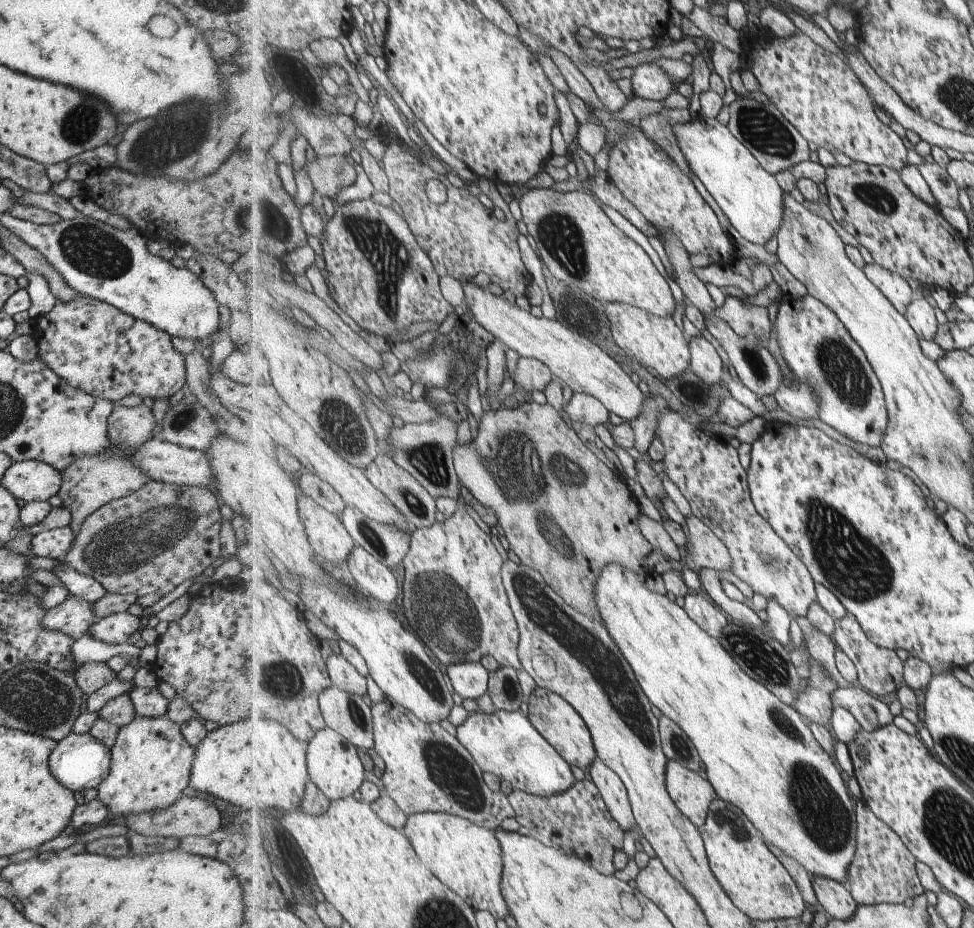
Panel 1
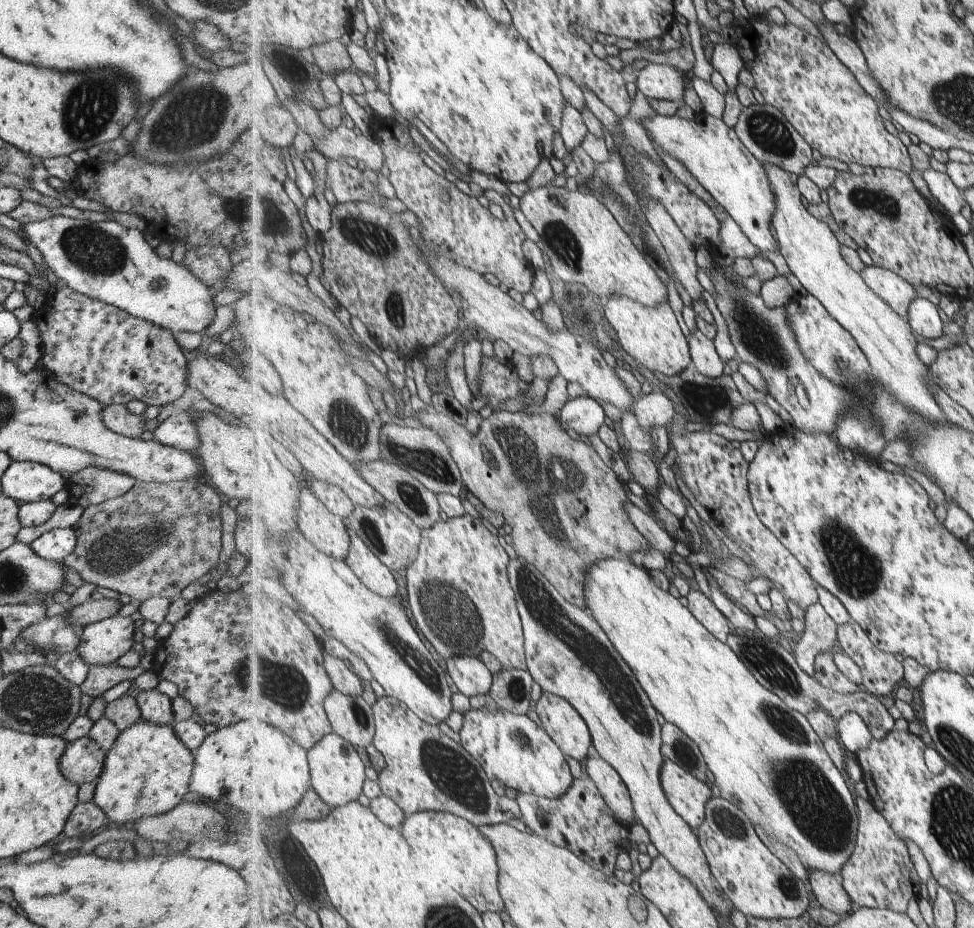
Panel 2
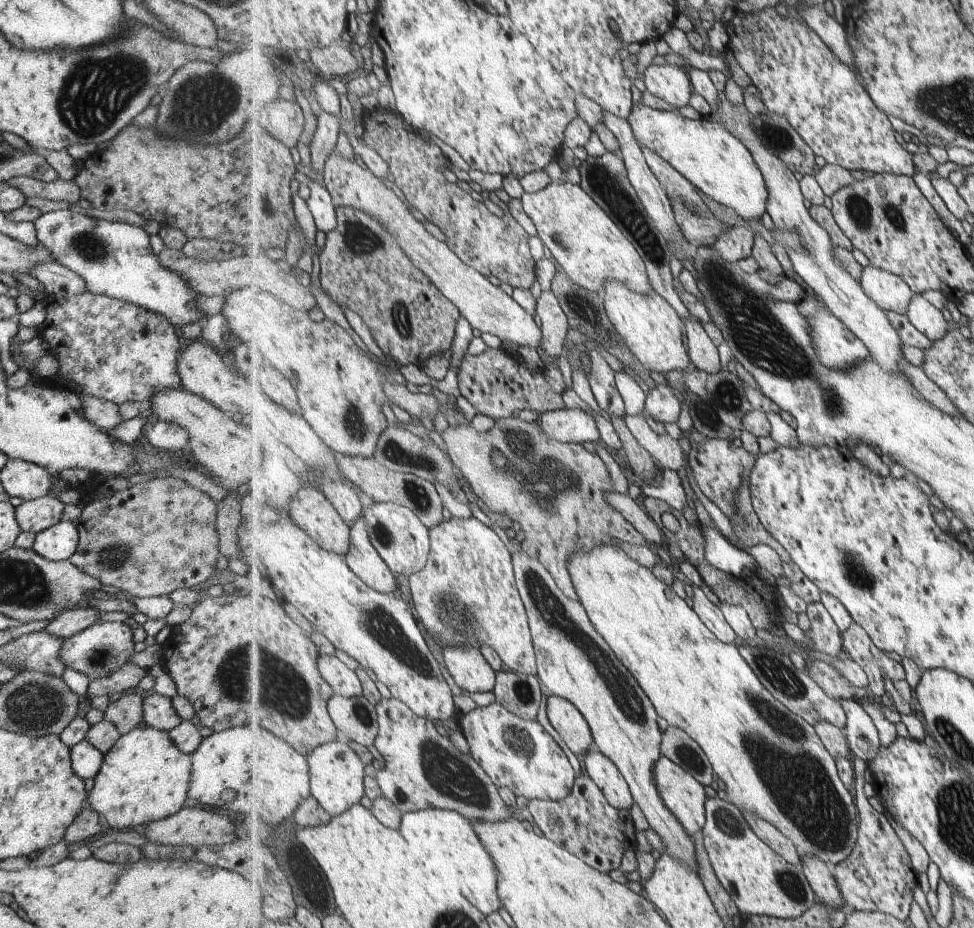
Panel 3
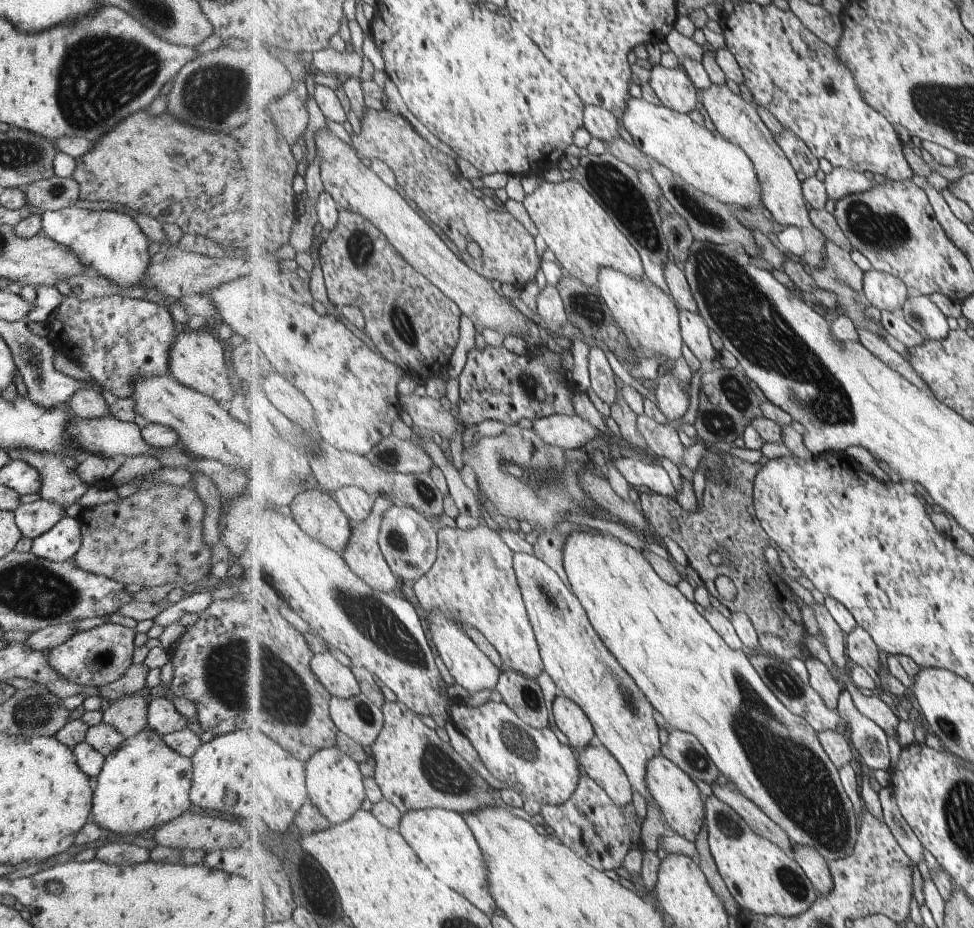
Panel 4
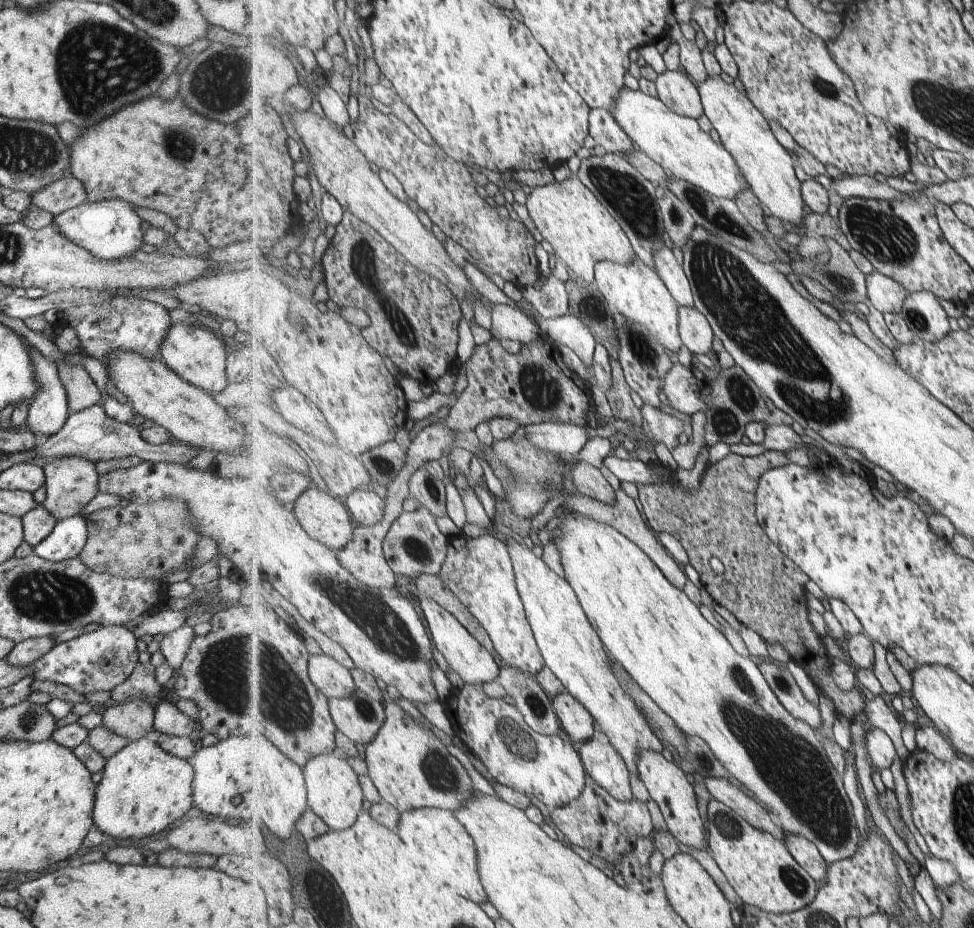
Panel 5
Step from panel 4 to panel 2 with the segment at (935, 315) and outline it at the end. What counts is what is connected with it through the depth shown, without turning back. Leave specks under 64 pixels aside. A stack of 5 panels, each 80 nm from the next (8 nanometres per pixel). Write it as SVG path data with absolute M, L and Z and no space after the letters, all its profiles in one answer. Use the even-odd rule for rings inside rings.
M917 297L908 310L907 321L916 335L923 339L938 339L945 334L945 317L931 300Z

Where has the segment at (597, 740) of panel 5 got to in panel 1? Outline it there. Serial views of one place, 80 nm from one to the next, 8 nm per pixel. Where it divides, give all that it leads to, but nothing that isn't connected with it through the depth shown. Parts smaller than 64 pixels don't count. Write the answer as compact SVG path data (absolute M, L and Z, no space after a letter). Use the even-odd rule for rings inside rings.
M599 757L590 764L589 771L612 815L626 831L631 830L637 819L623 779Z

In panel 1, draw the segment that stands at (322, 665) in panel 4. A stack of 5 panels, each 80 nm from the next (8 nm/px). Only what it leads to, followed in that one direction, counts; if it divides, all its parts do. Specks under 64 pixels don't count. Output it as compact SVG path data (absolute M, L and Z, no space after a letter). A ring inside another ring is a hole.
M332 653L325 660L331 685L349 694L363 697L367 694L367 678L361 676L353 664L349 664L343 655Z

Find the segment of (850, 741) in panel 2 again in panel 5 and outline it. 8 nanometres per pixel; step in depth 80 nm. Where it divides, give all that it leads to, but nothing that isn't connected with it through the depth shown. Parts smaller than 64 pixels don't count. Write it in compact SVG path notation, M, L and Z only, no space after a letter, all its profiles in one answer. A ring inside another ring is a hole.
M869 726L866 734L866 750L871 766L875 768L892 768L898 759L898 750L890 734L883 729Z

